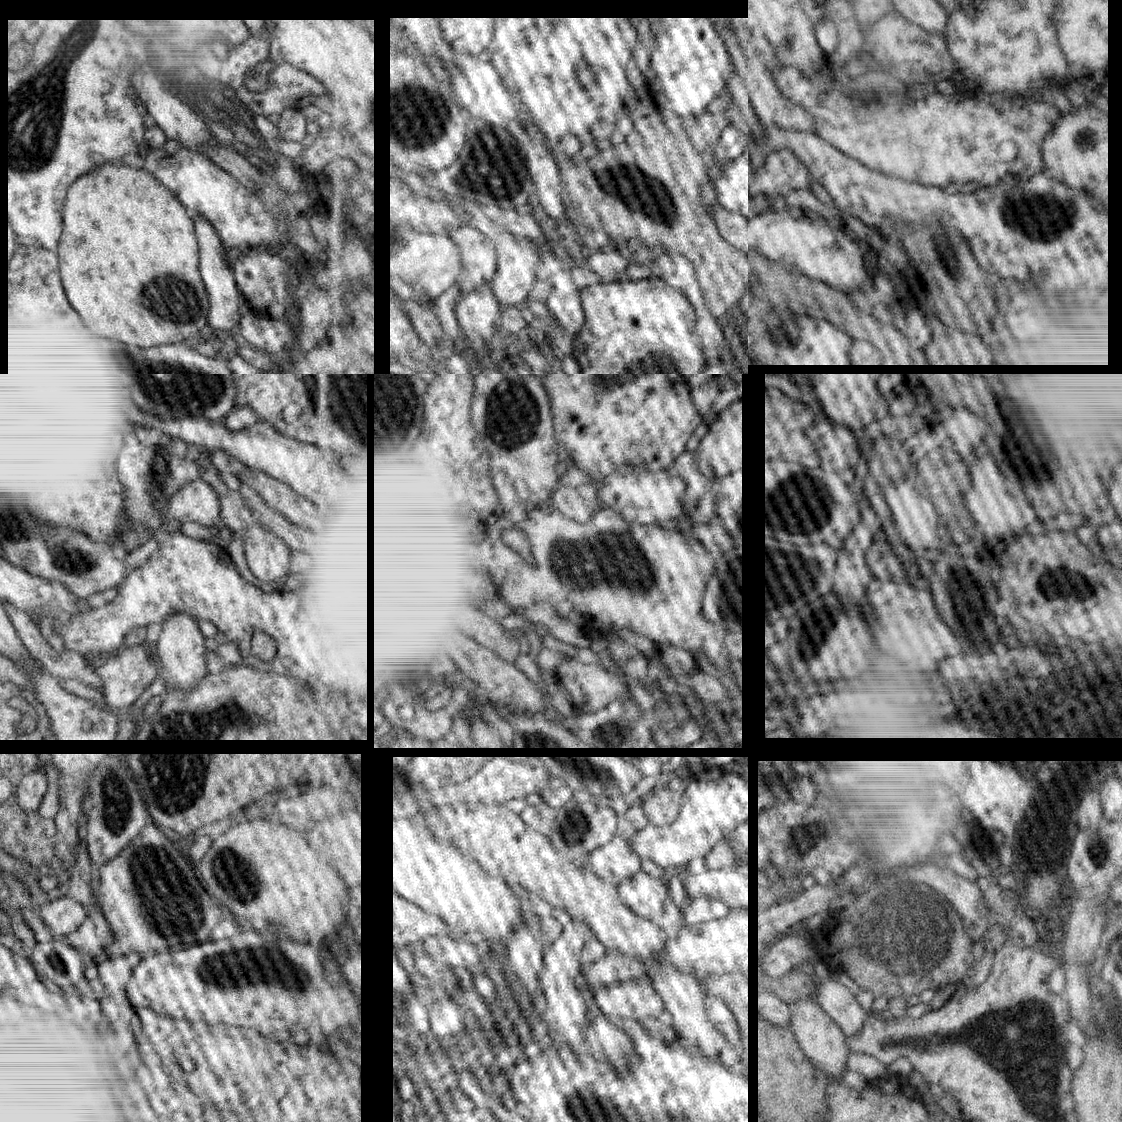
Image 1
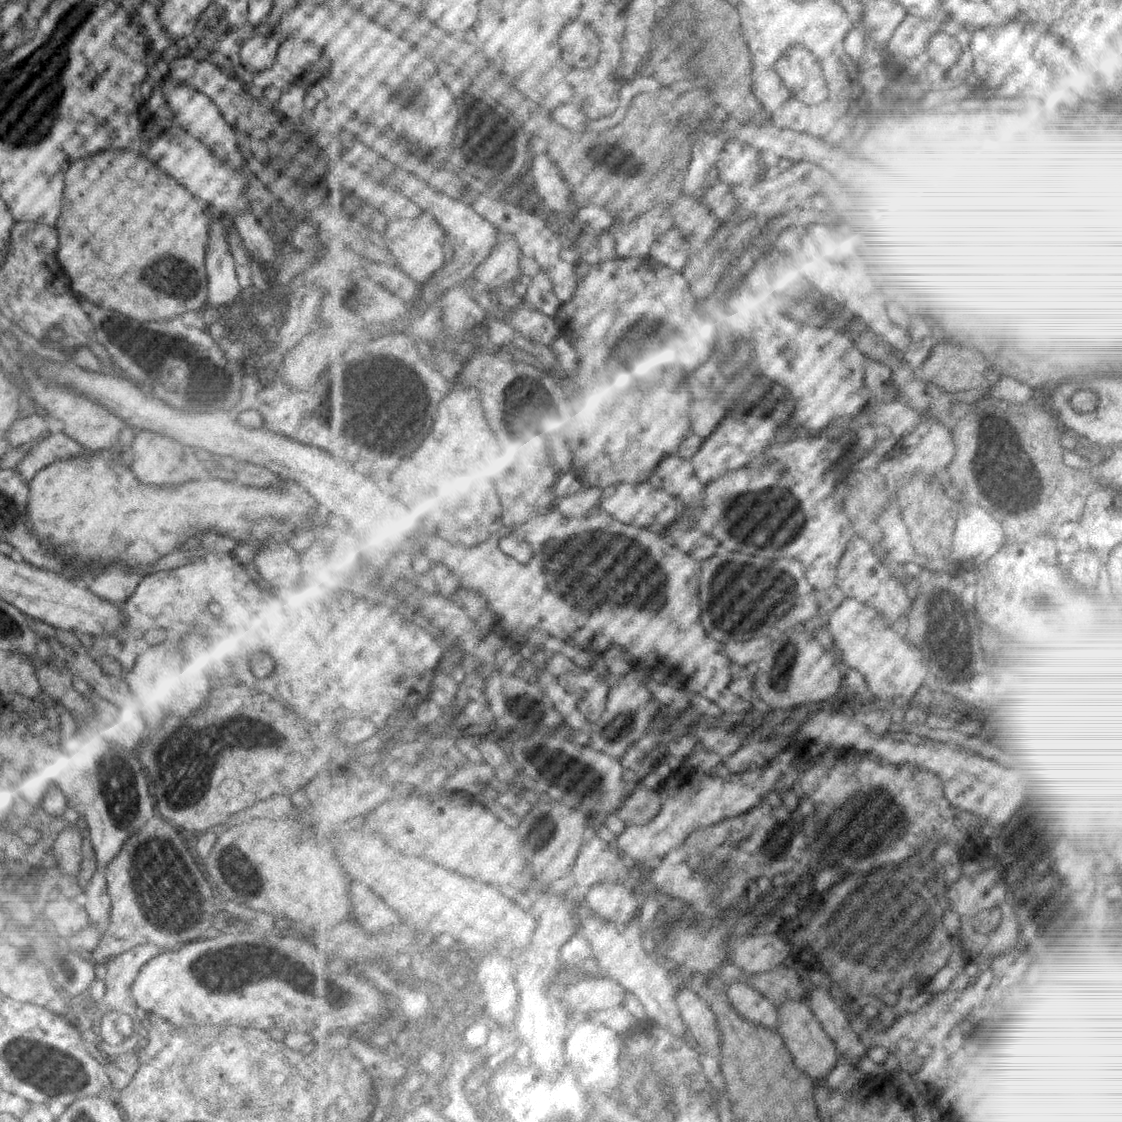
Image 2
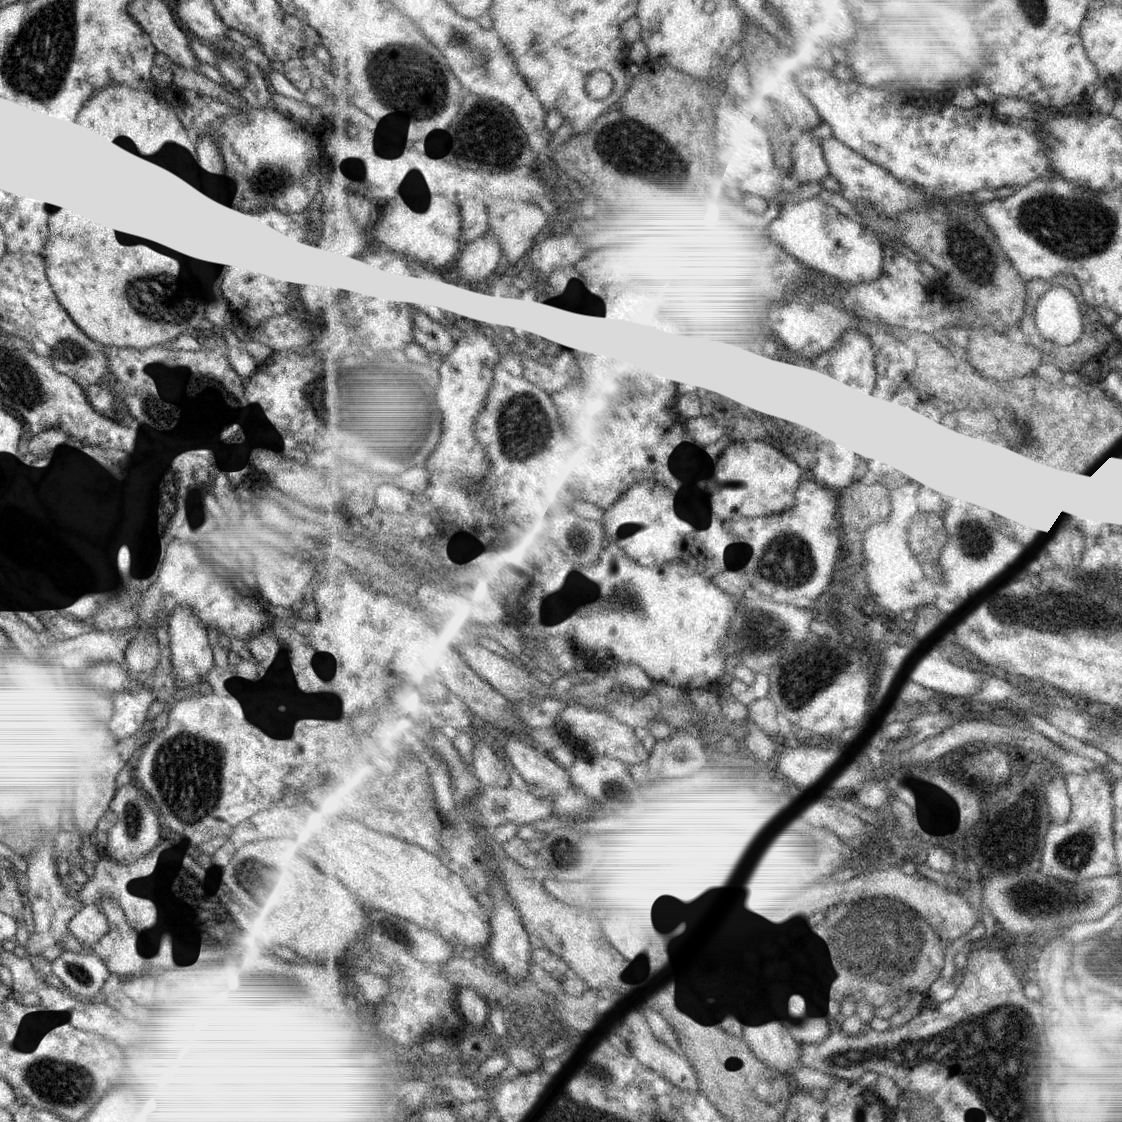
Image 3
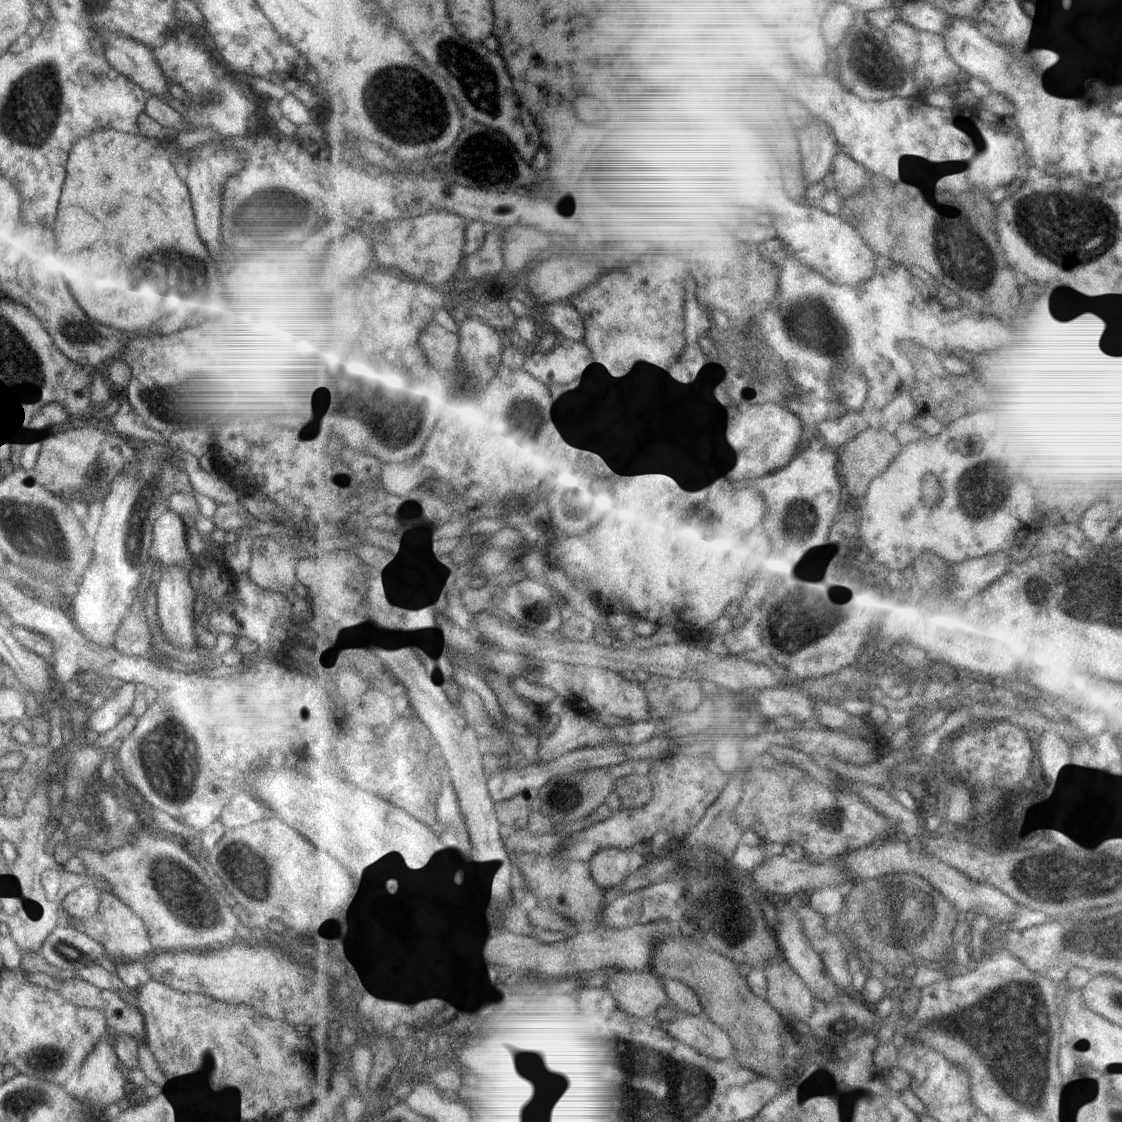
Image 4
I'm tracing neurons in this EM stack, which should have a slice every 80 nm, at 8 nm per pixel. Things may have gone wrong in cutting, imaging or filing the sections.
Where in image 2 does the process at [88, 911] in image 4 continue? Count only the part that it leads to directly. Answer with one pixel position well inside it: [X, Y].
[63, 916]

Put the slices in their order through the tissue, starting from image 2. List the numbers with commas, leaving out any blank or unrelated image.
2, 1, 3, 4

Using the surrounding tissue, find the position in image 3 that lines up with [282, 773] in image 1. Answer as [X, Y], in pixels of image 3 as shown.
[305, 783]

